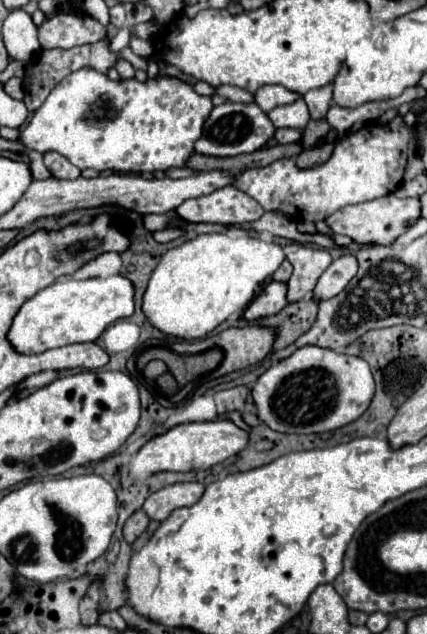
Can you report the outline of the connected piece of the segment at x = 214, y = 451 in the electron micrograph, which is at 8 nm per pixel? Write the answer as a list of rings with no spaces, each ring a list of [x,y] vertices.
[[[230,420],[178,424],[168,434],[152,438],[136,452],[136,456],[132,458],[132,466],[130,466],[130,478],[134,480],[148,478],[150,474],[156,474],[162,470],[170,470],[170,472],[204,470],[238,454],[246,446],[246,442],[248,442],[248,434],[236,428]]]

